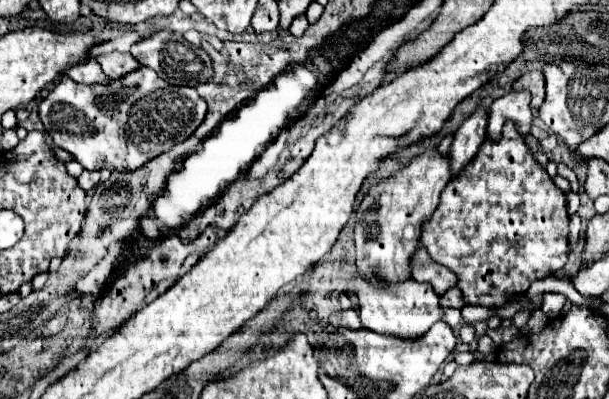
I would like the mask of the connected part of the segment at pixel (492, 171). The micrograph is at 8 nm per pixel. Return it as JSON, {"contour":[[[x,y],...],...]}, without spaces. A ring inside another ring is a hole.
{"contour":[[[506,123],[504,125],[504,131],[502,131],[502,139],[498,143],[494,141],[486,141],[480,151],[478,151],[478,159],[474,159],[474,163],[470,163],[470,167],[466,167],[466,171],[462,171],[462,175],[458,175],[458,179],[452,179],[446,189],[442,191],[440,195],[440,205],[438,209],[434,211],[434,215],[430,217],[430,223],[424,227],[424,233],[422,233],[422,245],[428,249],[430,257],[452,269],[456,275],[458,275],[458,287],[462,289],[464,293],[464,299],[466,303],[472,303],[472,305],[484,305],[484,307],[500,307],[504,305],[506,301],[510,301],[514,295],[522,295],[528,291],[530,283],[532,281],[538,281],[538,279],[544,279],[548,275],[552,275],[554,271],[562,269],[568,261],[568,209],[566,209],[566,195],[564,191],[560,191],[552,179],[548,177],[546,169],[542,169],[534,157],[532,157],[532,151],[526,147],[524,139],[518,135],[516,127],[512,123]]]}

